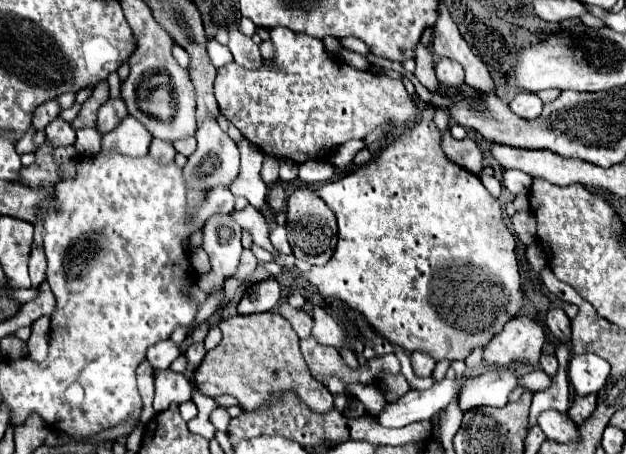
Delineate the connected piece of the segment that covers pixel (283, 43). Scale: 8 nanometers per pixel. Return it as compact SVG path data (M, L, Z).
M276 27L270 31L272 43L276 47L276 69L264 65L262 69L248 71L238 63L228 63L218 69L218 79L214 81L214 95L220 107L220 113L240 129L240 133L260 147L264 153L274 155L278 159L290 159L296 163L304 163L308 159L322 159L334 147L350 139L364 139L370 131L384 125L386 121L394 121L394 125L404 125L410 119L416 119L420 109L418 103L408 95L404 83L400 79L392 79L388 75L378 75L372 71L360 71L346 65L340 59L328 59L324 55L324 43L316 37L298 35L284 27Z

